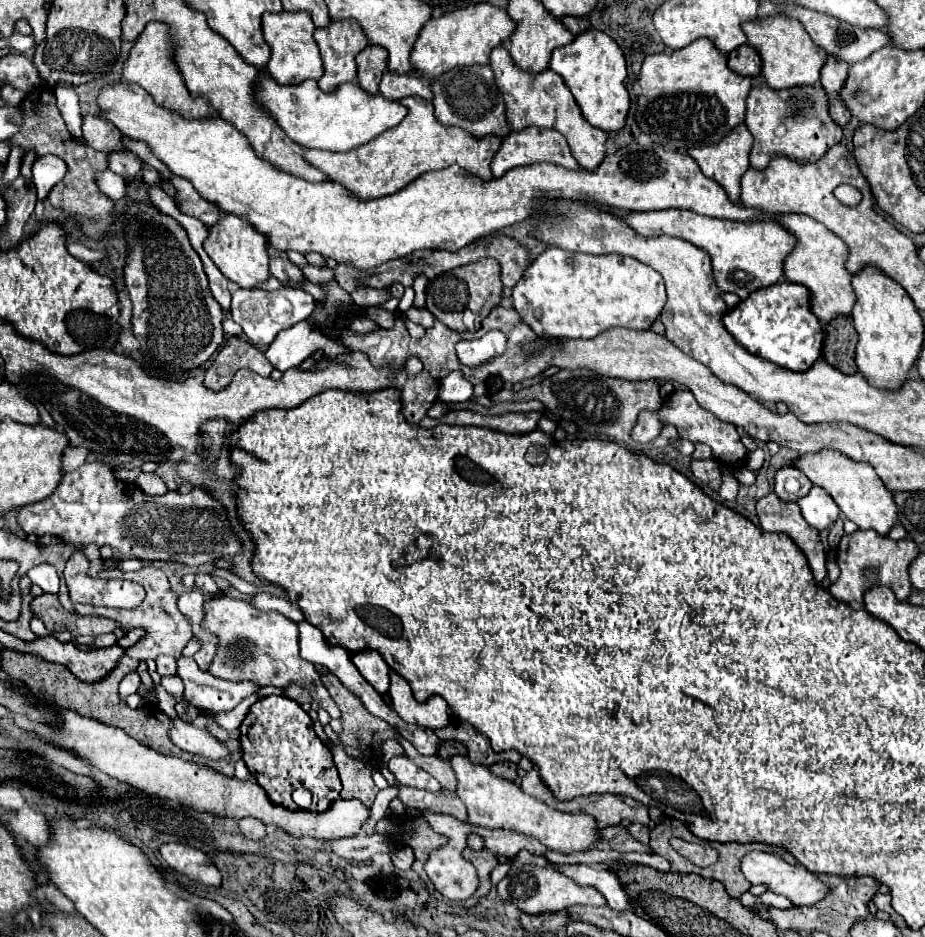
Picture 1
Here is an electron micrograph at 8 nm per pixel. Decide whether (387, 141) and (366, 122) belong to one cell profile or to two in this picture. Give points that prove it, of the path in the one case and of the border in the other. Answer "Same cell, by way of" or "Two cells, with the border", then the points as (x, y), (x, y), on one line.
Two cells, with the border (305, 149), (339, 152), (353, 150), (366, 142), (370, 142), (378, 134), (400, 124), (406, 117), (407, 108), (397, 103), (397, 101)

